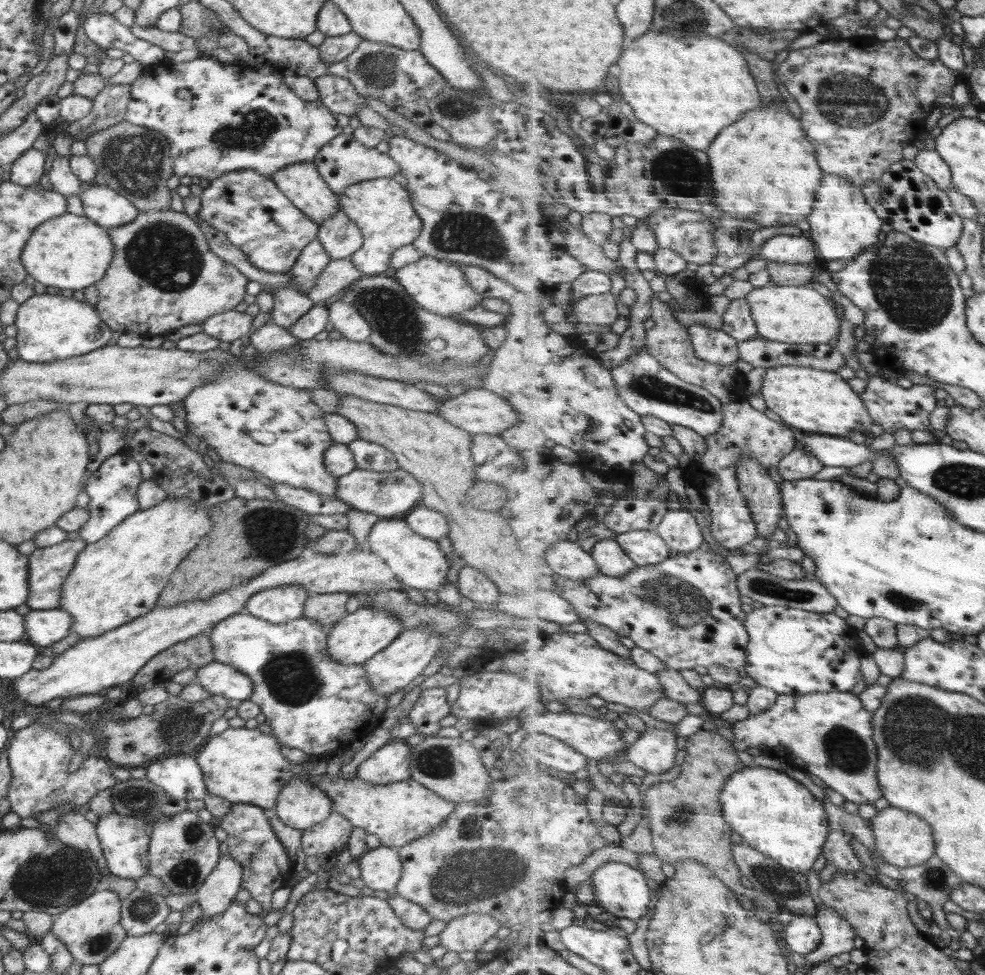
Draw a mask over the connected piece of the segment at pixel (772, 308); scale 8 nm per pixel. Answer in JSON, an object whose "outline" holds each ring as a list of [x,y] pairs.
{"outline":[[[777,285],[755,289],[746,296],[753,308],[759,334],[778,343],[832,343],[842,332],[842,313],[834,300],[826,298],[811,285]]]}

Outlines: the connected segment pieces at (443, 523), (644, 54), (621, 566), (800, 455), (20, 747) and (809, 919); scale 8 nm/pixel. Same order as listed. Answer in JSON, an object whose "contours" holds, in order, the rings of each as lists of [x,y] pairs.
{"contours":[[[[419,505],[407,512],[404,520],[420,536],[425,536],[435,541],[448,538],[448,530],[450,530],[448,520],[438,511]]],[[[668,24],[663,31],[648,31],[624,52],[626,56],[620,60],[623,96],[634,107],[636,114],[660,133],[674,135],[695,149],[708,150],[726,126],[744,118],[746,112],[762,107],[763,96],[748,60],[738,47],[703,32],[682,36],[682,32],[671,32],[671,27]]],[[[606,538],[592,550],[600,570],[608,576],[628,576],[639,564],[624,550],[614,538]]],[[[802,438],[797,440],[797,447],[792,454],[780,463],[779,472],[785,481],[796,481],[816,476],[826,464],[802,448]]],[[[38,722],[15,731],[6,747],[12,769],[6,798],[10,801],[10,810],[16,812],[22,819],[36,819],[39,813],[57,808],[63,803],[75,804],[76,810],[85,811],[88,809],[90,799],[98,791],[110,789],[117,783],[111,773],[113,766],[102,754],[87,759],[78,771],[69,773],[68,765],[76,753],[69,739]]],[[[794,915],[784,932],[790,950],[803,956],[816,951],[823,943],[823,930],[816,916]]]]}

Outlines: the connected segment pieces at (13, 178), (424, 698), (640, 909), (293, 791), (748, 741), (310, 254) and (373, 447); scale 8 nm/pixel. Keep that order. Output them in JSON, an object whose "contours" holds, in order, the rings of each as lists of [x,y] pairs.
{"contours":[[[[30,147],[10,165],[9,181],[25,187],[38,185],[46,168],[46,160],[44,152]]],[[[438,687],[424,689],[408,717],[419,734],[430,737],[437,735],[441,728],[440,721],[450,714],[446,688]]],[[[624,861],[609,862],[599,868],[593,875],[593,890],[595,902],[617,918],[629,918],[637,922],[648,914],[652,904],[652,890],[648,884],[648,878],[644,876],[644,871]]],[[[294,778],[280,790],[274,814],[283,824],[301,832],[321,824],[333,810],[325,792],[302,778]]],[[[816,692],[806,695],[781,694],[778,703],[762,715],[751,715],[742,722],[730,723],[736,737],[734,746],[740,751],[766,745],[779,758],[790,758],[804,772],[812,773],[842,794],[846,800],[860,804],[878,802],[885,797],[880,784],[881,754],[875,739],[875,712],[865,708],[854,692]]],[[[318,240],[310,242],[296,259],[294,267],[288,272],[293,277],[292,287],[308,294],[314,287],[319,274],[330,263],[330,259],[330,255]]],[[[357,438],[349,442],[347,447],[352,451],[354,462],[360,470],[390,472],[399,469],[394,453],[380,444]]]]}

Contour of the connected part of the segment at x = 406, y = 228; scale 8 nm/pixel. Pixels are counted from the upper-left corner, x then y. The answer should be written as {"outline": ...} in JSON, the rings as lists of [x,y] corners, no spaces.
{"outline":[[[393,177],[376,178],[350,184],[337,198],[340,208],[357,224],[363,235],[362,247],[352,254],[351,264],[362,275],[391,273],[392,254],[402,246],[413,245],[422,231],[423,224],[414,211],[409,192]]]}

